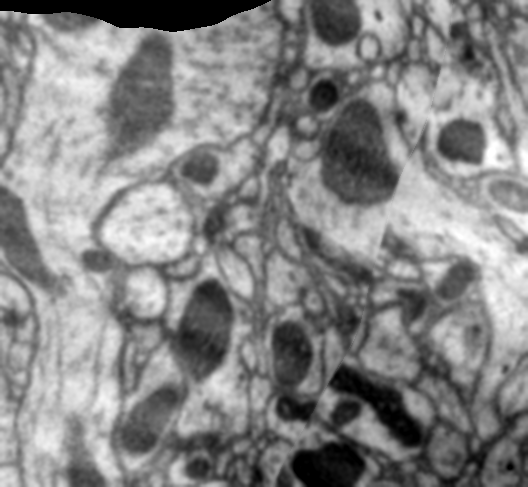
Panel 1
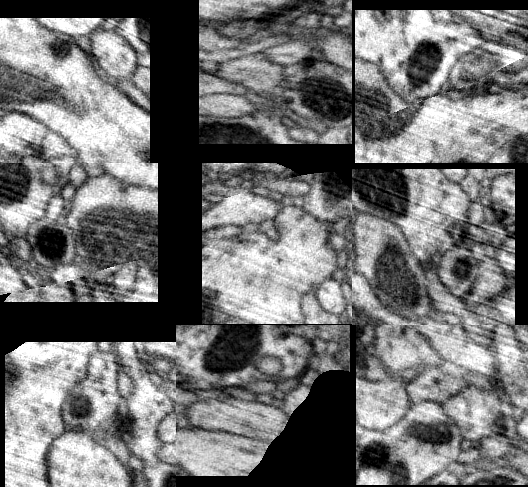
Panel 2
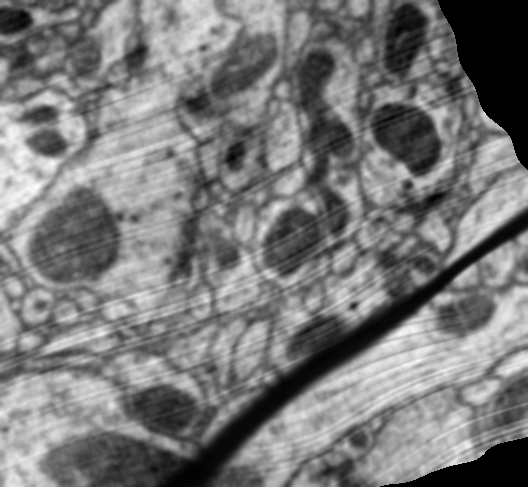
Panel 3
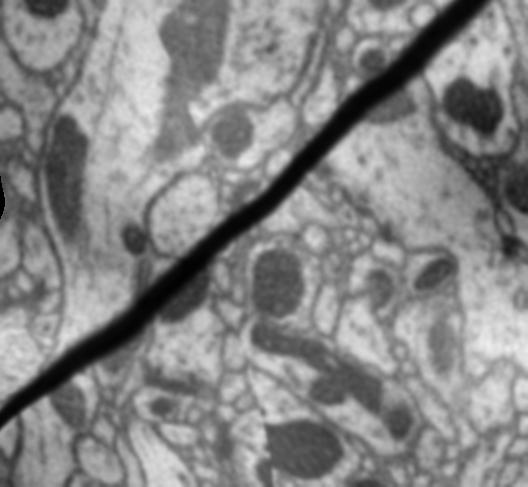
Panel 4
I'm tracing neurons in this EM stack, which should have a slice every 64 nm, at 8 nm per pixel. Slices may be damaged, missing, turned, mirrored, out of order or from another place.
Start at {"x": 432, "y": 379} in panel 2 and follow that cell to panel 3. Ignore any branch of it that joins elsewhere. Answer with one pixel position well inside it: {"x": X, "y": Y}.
{"x": 301, "y": 20}

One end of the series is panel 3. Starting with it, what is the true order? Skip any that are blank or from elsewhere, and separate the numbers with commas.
3, 4, 1, 2

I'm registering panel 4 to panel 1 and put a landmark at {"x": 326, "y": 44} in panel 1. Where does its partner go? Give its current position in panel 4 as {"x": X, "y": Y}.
{"x": 374, "y": 9}

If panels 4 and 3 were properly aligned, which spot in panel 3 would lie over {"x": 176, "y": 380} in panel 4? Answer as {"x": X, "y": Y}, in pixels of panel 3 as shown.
{"x": 397, "y": 271}

